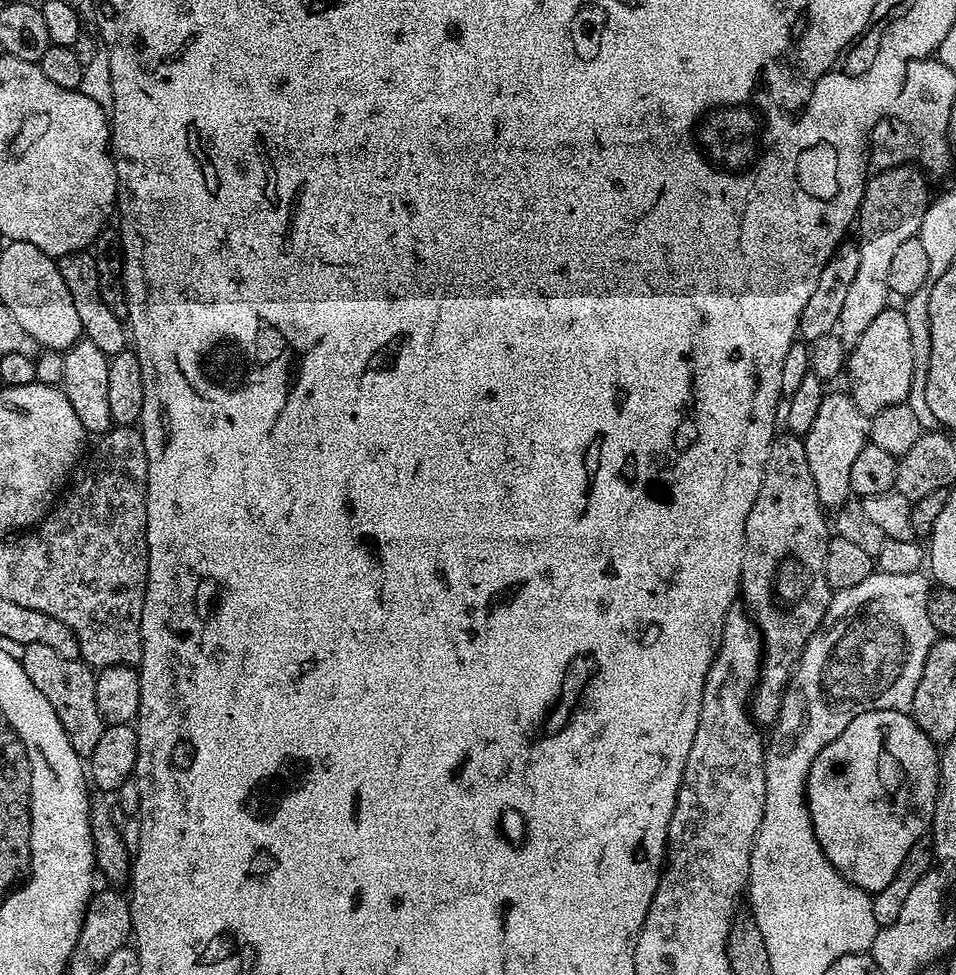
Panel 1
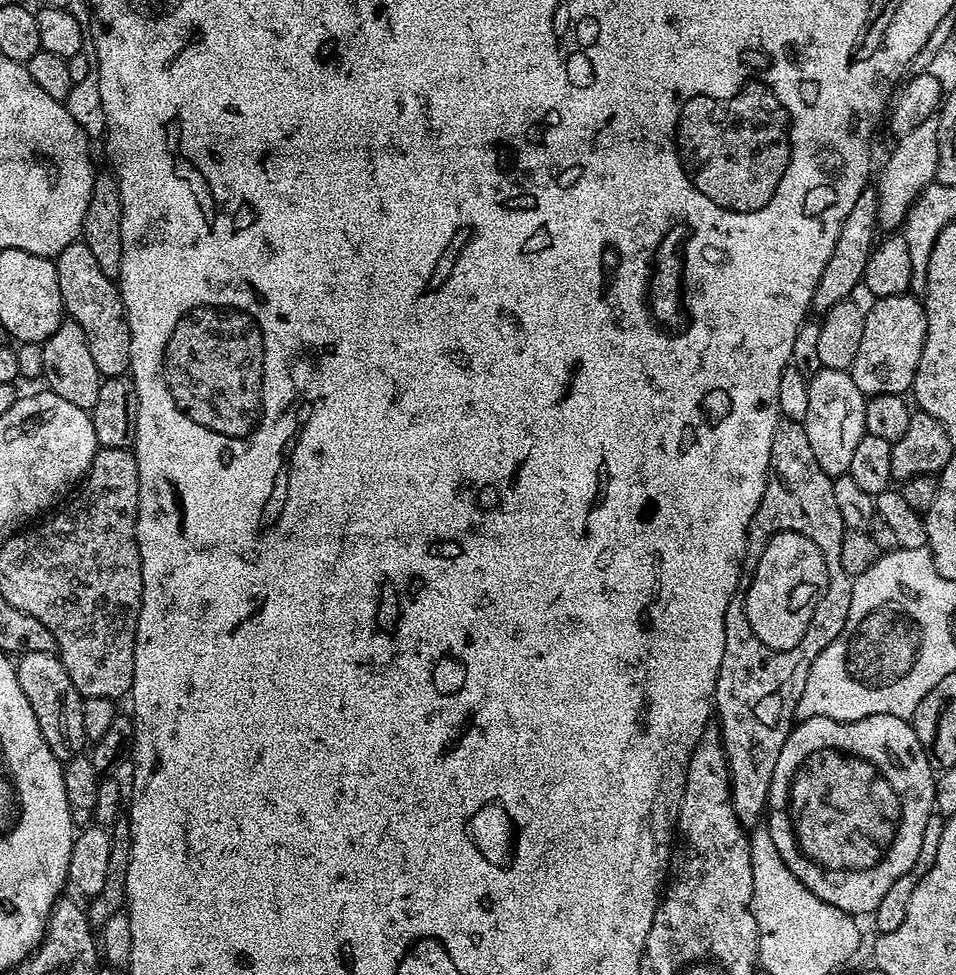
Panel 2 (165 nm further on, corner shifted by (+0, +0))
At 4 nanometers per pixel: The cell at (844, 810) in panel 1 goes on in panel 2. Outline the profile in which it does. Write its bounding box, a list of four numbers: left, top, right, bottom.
[766,714,936,918]

